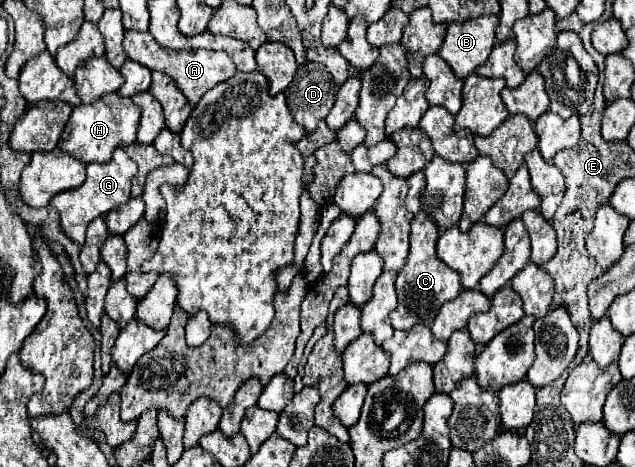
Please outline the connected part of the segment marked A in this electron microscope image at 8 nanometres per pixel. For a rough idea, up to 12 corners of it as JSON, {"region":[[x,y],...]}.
{"region":[[126,32],[130,60],[168,74],[194,106],[236,66],[226,52],[166,50]]}

